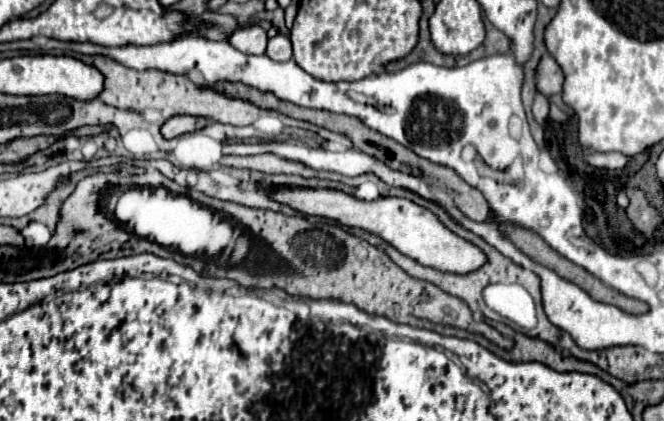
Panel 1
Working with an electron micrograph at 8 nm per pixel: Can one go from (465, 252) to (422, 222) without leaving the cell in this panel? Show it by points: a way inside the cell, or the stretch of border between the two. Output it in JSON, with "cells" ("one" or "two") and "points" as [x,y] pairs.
{"cells":"one","points":[[440,247]]}

